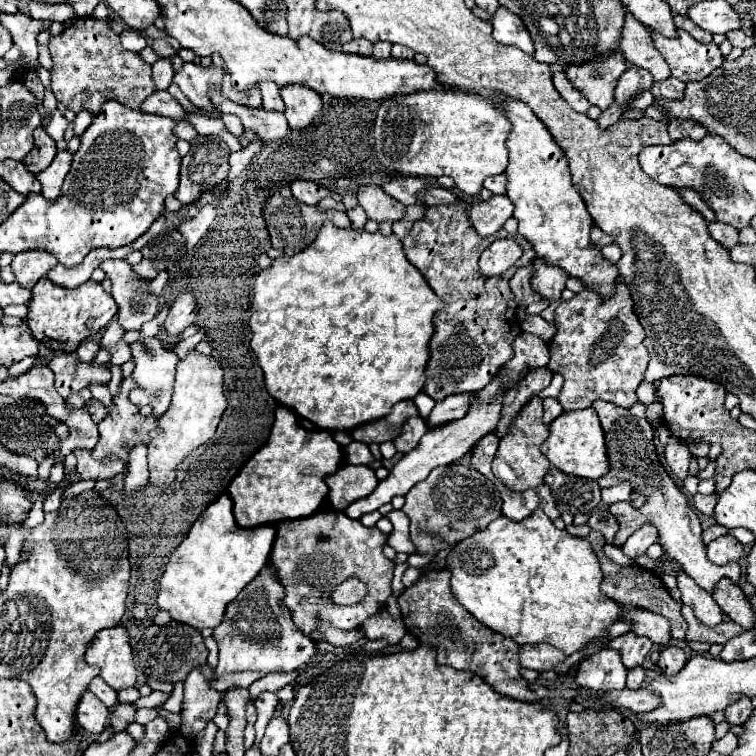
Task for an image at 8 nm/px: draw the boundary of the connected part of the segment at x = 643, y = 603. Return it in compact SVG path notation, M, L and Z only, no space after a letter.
M591 531L587 539L589 539L589 543L593 545L593 549L595 549L595 553L597 553L599 561L601 561L603 575L605 575L601 589L603 589L611 599L615 599L617 603L621 603L623 607L629 607L629 609L645 609L645 611L653 611L653 613L659 613L659 615L667 617L669 623L671 623L671 635L673 635L673 639L685 639L687 621L685 621L683 615L681 615L681 603L675 601L675 599L669 595L669 591L665 589L665 585L661 583L661 579L659 579L653 571L643 569L643 567L639 567L639 565L627 565L627 567L623 567L623 565L617 565L615 561L611 561L611 559L603 553L605 537L603 537L599 531Z

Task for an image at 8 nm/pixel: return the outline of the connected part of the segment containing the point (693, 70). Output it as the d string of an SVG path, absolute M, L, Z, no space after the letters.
M679 29L677 39L667 39L663 35L657 35L655 31L651 33L657 49L669 63L673 77L683 83L701 81L723 63L723 55L719 53L719 47L715 43L699 43L683 29Z

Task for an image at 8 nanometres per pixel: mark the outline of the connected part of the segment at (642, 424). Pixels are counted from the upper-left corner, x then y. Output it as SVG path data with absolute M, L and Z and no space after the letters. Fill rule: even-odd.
M597 399L593 403L593 407L601 419L601 425L605 431L605 443L607 443L607 451L609 451L609 461L611 461L611 471L597 481L599 487L611 487L619 481L629 481L633 485L633 491L645 491L645 495L647 495L647 503L645 503L645 507L641 507L641 511L633 509L629 501L613 503L609 507L609 511L619 519L619 525L621 525L621 529L615 537L615 545L621 547L625 543L625 539L633 531L637 531L639 523L653 523L659 529L659 543L667 551L667 555L671 559L675 559L677 563L681 563L683 571L691 579L695 579L705 591L713 593L719 579L723 579L723 577L731 579L733 583L739 583L739 579L741 579L739 563L729 563L729 565L719 567L707 559L707 545L701 541L701 523L697 519L697 513L687 505L685 495L677 489L673 479L661 467L655 445L653 445L653 427L649 425L649 421L639 419L639 417L631 415L629 409L621 409L603 399Z

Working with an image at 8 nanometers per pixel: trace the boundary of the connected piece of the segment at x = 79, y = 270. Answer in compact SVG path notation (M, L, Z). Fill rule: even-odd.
M159 217L145 235L141 235L135 243L131 245L125 245L125 247L119 247L119 249L93 249L89 251L89 255L77 265L77 267L63 267L61 263L57 267L53 267L49 273L47 273L47 279L53 281L55 285L59 287L67 287L67 289L75 289L79 287L81 283L89 281L89 275L93 273L93 269L105 261L105 259L123 259L125 255L129 255L131 251L135 249L141 249L143 245L147 245L147 241L157 235L157 233L163 233L167 229L167 221L163 217Z

